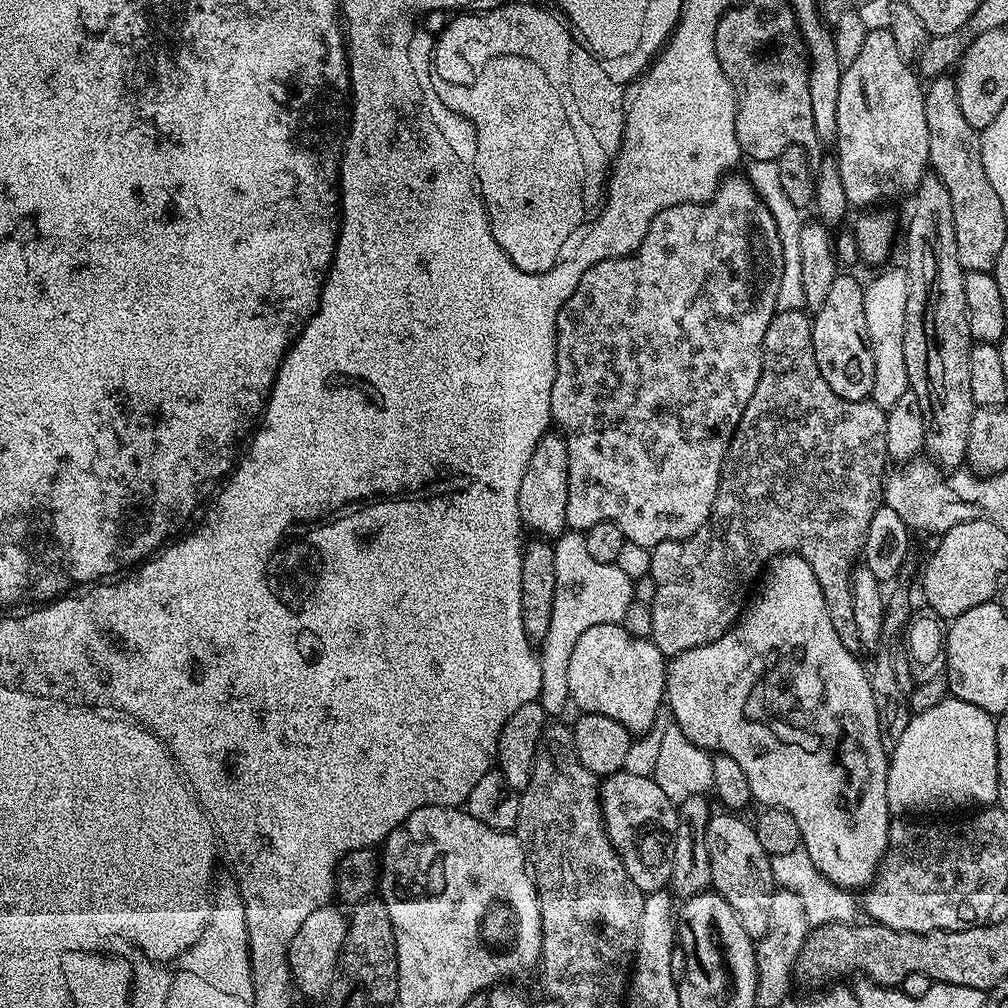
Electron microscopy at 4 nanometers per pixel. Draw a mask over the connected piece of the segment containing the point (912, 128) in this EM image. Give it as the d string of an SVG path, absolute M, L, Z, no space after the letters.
M887 28L868 30L858 58L854 58L854 62L850 62L850 66L844 69L842 82L838 86L838 134L834 141L835 148L834 159L842 178L842 190L846 190L849 205L856 207L857 204L860 210L884 202L880 200L911 197L920 185L920 179L926 174L929 167L930 133L926 131L922 80L913 65L902 54L898 54L894 34L890 34Z

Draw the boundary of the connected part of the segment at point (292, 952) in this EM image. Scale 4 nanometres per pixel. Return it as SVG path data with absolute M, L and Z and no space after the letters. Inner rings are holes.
M325 902L306 922L302 922L296 940L290 942L288 951L288 969L297 993L308 1000L323 1001L330 990L330 982L336 977L336 967L340 965L340 952L346 942L348 916L343 907L332 902ZM336 907L336 908L335 908ZM344 911L344 912L343 912Z

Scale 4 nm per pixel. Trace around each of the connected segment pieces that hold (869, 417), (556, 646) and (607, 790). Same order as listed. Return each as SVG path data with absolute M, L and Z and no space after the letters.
M795 308L785 312L777 311L772 317L770 326L766 326L766 338L764 339L764 361L758 378L758 386L754 386L754 394L750 394L750 402L746 402L746 410L738 422L736 432L728 447L728 453L724 459L724 465L720 471L720 485L716 501L712 507L710 518L694 535L685 540L667 540L656 548L651 549L652 570L654 578L654 602L652 609L652 627L650 639L654 646L666 658L682 654L686 650L694 650L698 646L706 646L728 631L733 624L740 619L742 609L749 599L748 587L755 585L761 579L769 560L773 560L777 554L795 552L814 570L814 578L818 578L818 586L822 586L822 594L826 598L826 610L830 614L830 622L834 622L834 630L838 630L838 638L842 638L842 646L854 653L861 651L858 638L858 626L854 626L854 598L852 597L852 569L857 567L864 551L866 542L866 530L870 530L870 518L882 506L882 489L886 469L889 467L888 451L886 450L886 418L885 409L879 408L872 399L847 400L838 398L830 386L826 386L826 378L822 378L822 370L818 370L818 362L814 358L814 338L812 337L812 316L807 311Z
M581 531L561 533L553 545L555 550L555 592L551 608L550 628L540 644L542 686L539 703L550 718L560 718L570 708L571 696L567 671L574 647L582 634L593 626L621 623L632 604L633 579L620 566L595 561L587 553L586 540Z
M623 770L603 777L600 784L600 813L604 815L604 828L608 832L610 842L620 856L622 866L626 866L626 874L630 874L634 886L638 886L638 890L646 894L667 889L674 870L674 846L680 813L677 805L658 786L658 782L651 776L643 777Z

